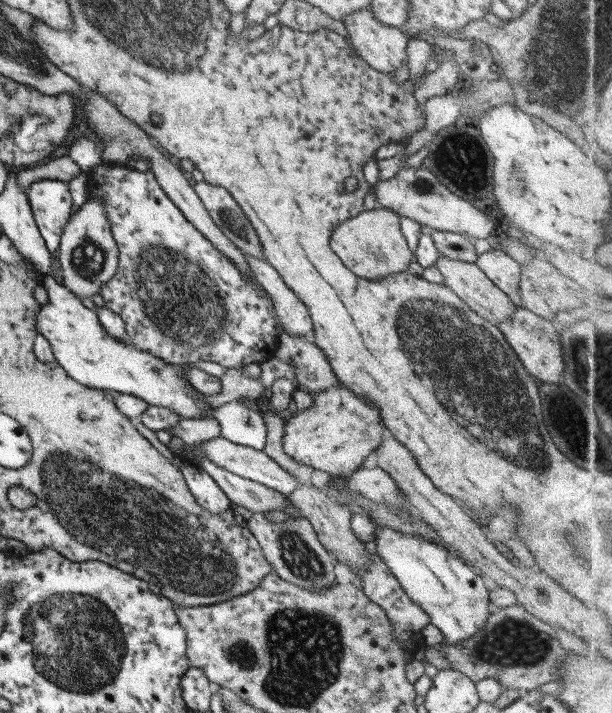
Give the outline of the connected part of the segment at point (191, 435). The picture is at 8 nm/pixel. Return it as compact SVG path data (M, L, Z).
M212 418L184 419L176 422L174 426L166 428L172 436L178 436L189 445L201 444L207 440L221 436L221 426Z

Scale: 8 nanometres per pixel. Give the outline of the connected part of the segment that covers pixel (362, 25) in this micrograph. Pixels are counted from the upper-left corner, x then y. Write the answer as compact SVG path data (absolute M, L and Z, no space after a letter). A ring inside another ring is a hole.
M370 5L358 12L349 14L342 22L344 22L348 34L350 34L352 44L357 50L358 55L374 70L384 74L393 73L396 68L402 66L403 62L407 63L409 58L406 53L406 44L408 44L409 37L404 30L382 24L375 17Z

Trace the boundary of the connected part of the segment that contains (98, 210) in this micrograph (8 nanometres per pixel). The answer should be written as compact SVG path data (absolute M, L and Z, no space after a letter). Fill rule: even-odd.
M89 197L87 202L69 217L61 234L57 257L62 268L63 285L81 300L85 296L92 297L101 292L103 284L107 284L115 276L119 264L119 250L110 230L104 201L100 197Z

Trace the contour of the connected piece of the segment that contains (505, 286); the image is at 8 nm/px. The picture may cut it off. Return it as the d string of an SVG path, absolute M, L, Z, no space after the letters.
M492 249L478 255L475 264L492 283L508 295L516 307L523 306L518 289L522 270L519 262L500 249Z

